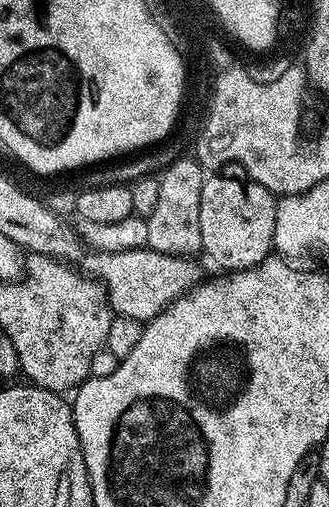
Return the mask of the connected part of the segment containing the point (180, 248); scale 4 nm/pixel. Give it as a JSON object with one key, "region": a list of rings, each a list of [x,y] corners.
{"region":[[[194,157],[174,159],[158,176],[159,190],[157,205],[147,217],[149,241],[147,246],[159,253],[180,257],[195,257],[202,252],[201,245],[201,185],[205,168]]]}

